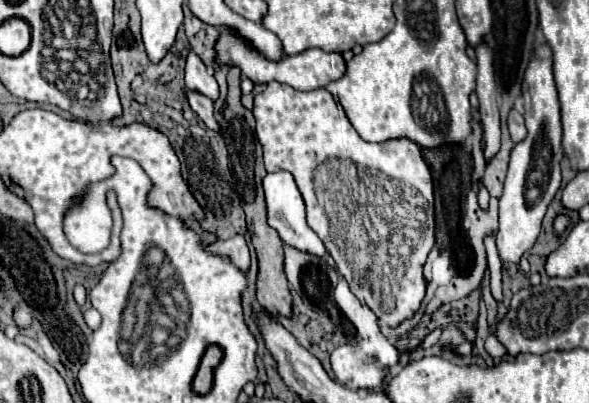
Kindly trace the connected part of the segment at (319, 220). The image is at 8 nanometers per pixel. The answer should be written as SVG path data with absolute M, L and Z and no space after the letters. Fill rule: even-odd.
M269 82L265 92L255 96L253 116L257 120L257 136L263 146L265 170L267 172L287 170L293 174L307 206L307 224L323 240L327 252L337 262L341 276L345 276L345 280L349 282L351 292L361 302L365 302L375 312L375 316L389 328L397 328L405 320L413 318L421 310L425 298L423 264L435 244L433 178L419 146L413 144L411 140L387 140L381 144L369 144L361 140L361 136L345 116L341 104L337 104L325 88L299 92L289 84ZM321 164L325 164L325 168L317 172L317 194L315 194L313 174Z

